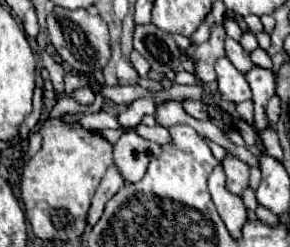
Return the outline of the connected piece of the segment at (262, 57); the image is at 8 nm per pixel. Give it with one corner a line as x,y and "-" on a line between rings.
256,48
250,56
252,56
252,62
254,62
256,66
262,66
262,68
272,68
272,60
270,60
270,56
268,56
268,52
266,52
266,50

